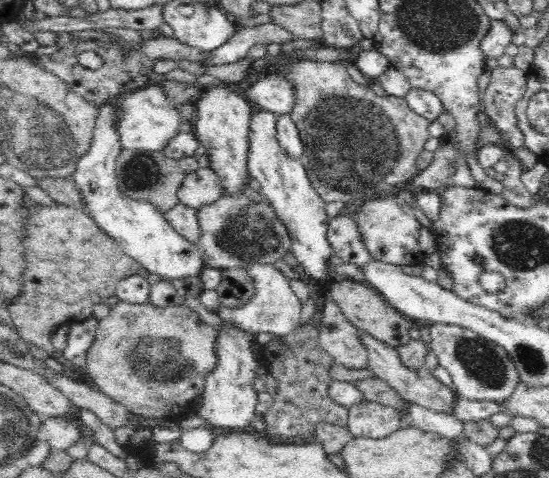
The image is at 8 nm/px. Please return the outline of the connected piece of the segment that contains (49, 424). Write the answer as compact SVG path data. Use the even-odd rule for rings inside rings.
M45 417L41 421L41 433L43 439L51 445L55 451L67 451L69 447L79 445L79 437L83 435L83 429L75 421L65 421L65 417Z

